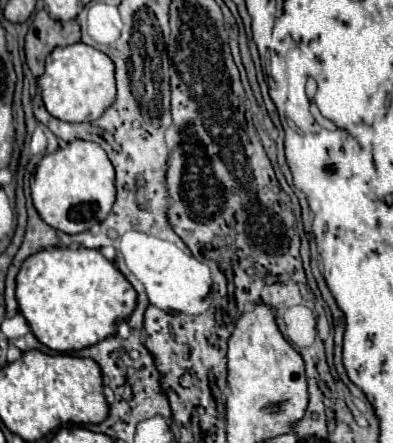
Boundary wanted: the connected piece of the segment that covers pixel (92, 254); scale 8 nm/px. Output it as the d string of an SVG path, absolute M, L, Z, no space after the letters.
M51 247L21 264L17 302L39 342L57 352L71 352L115 336L117 322L127 320L137 306L137 292L99 250Z

